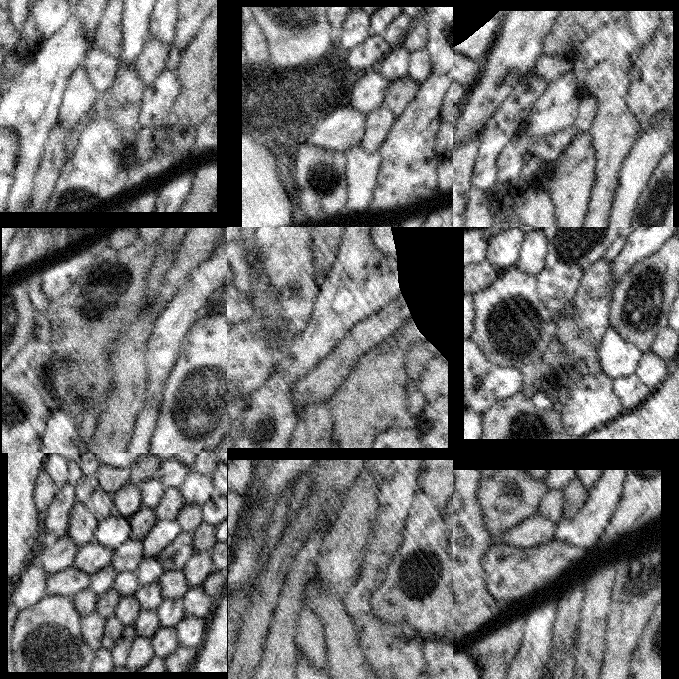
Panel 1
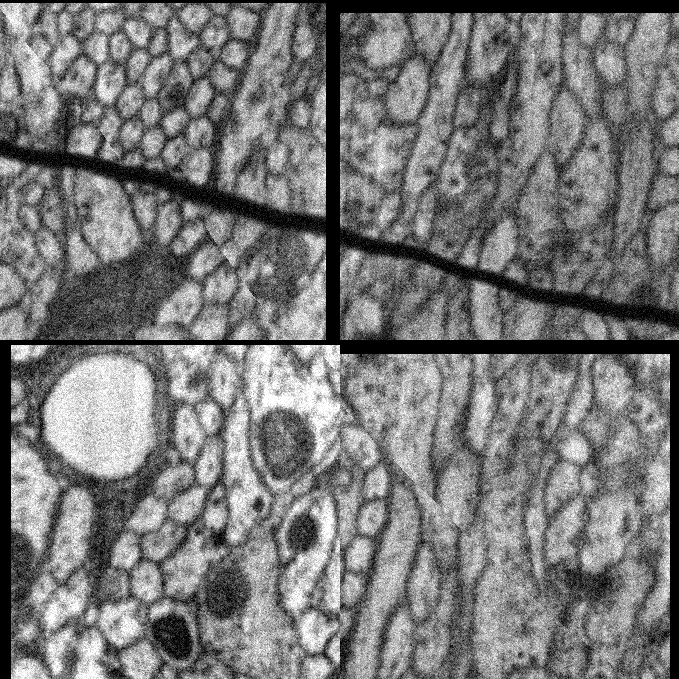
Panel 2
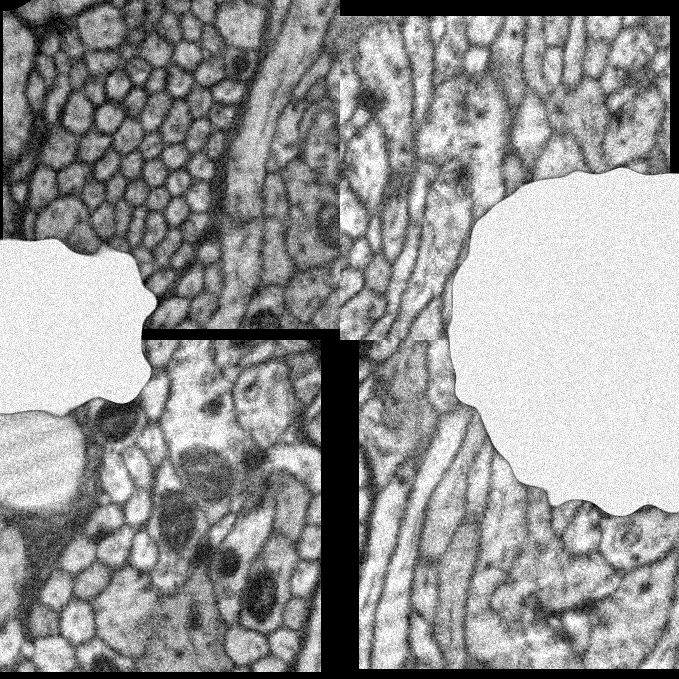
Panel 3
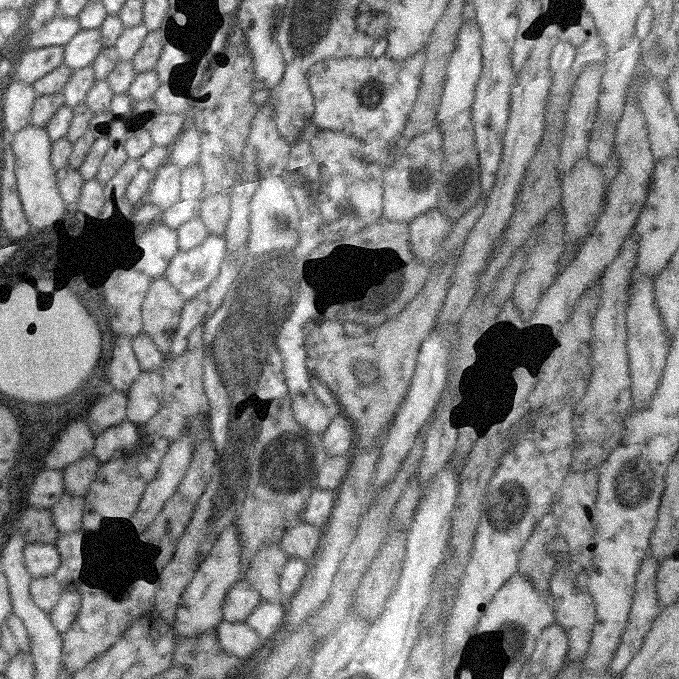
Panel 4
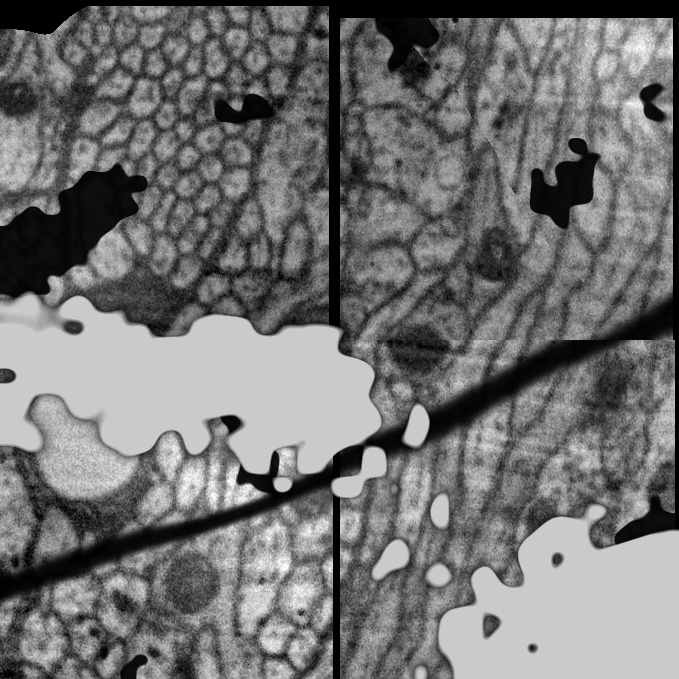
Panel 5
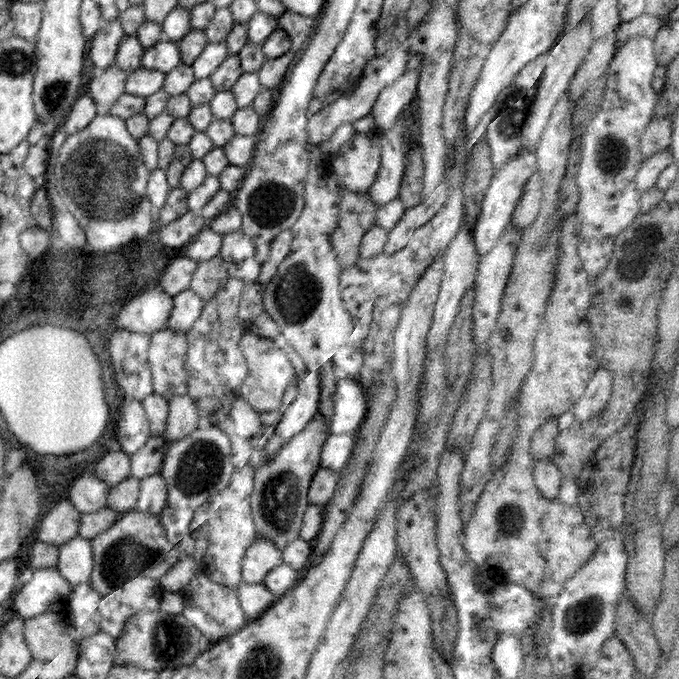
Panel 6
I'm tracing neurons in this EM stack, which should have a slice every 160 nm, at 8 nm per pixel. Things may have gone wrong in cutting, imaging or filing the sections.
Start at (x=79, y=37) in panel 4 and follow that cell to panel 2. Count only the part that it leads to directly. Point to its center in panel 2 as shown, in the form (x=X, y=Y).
(x=113, y=78)

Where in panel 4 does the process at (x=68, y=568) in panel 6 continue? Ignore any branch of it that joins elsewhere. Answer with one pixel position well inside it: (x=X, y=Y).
(x=68, y=514)

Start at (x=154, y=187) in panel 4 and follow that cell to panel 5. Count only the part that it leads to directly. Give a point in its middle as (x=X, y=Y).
(x=234, y=259)

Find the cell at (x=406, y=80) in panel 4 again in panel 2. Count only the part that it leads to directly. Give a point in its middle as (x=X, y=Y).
(x=359, y=130)

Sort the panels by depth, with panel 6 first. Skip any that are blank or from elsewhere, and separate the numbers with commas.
6, 1, 3, 2, 5, 4

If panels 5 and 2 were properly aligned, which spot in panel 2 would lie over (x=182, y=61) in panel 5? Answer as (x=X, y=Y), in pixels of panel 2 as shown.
(x=133, y=40)

